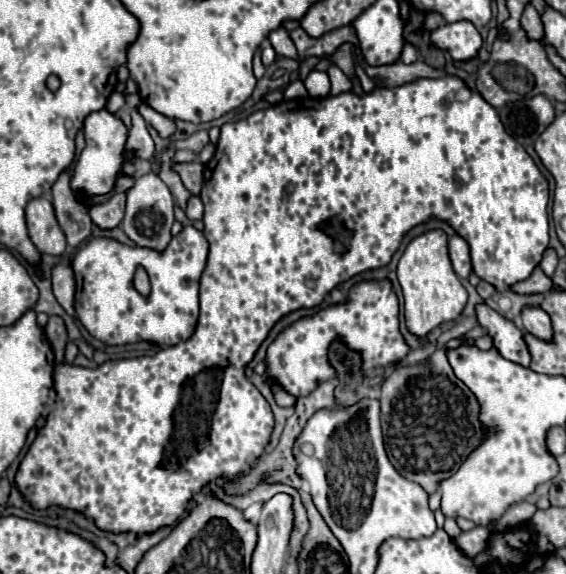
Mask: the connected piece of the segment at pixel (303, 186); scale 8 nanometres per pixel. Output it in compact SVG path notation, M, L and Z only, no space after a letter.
M444 75L440 79L416 79L412 83L404 83L398 87L374 89L364 95L356 95L348 91L340 95L328 95L324 99L306 97L306 99L282 101L264 111L256 111L242 121L226 123L220 129L220 141L218 141L214 157L204 165L204 187L200 191L200 199L204 203L204 235L210 243L210 255L208 255L208 265L200 279L200 321L194 335L174 347L166 347L158 351L154 357L106 361L108 365L100 365L96 369L76 367L68 363L60 363L56 367L54 407L50 415L46 417L46 425L38 431L34 443L30 445L16 473L16 485L20 493L32 503L32 507L36 509L44 509L48 505L70 507L92 517L100 529L114 531L114 533L132 531L136 535L142 535L142 533L152 533L164 525L176 523L176 519L184 513L184 507L192 499L194 493L198 493L210 481L246 473L250 465L256 461L256 457L260 457L264 447L268 445L268 439L274 427L274 417L272 417L270 405L260 395L260 391L246 379L244 371L246 371L246 365L254 359L262 341L268 337L270 329L284 315L298 309L318 307L324 301L324 297L340 283L364 271L372 271L372 269L380 269L388 265L392 255L398 251L402 237L412 227L420 223L428 223L432 217L438 221L446 221L456 231L456 235L466 239L470 247L474 273L482 281L494 285L496 291L506 291L514 283L528 279L532 271L540 265L542 255L548 249L548 239L550 239L548 235L550 231L548 181L544 179L544 175L540 173L532 157L526 153L526 149L514 137L506 135L506 129L502 127L502 121L496 109L490 107L490 103L486 103L486 99L478 95L478 91L470 89L456 75Z

